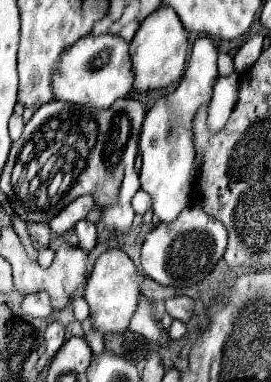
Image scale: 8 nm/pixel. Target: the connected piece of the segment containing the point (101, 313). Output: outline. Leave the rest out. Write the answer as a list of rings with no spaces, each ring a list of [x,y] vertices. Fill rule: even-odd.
[[[109,249],[103,255],[99,255],[85,285],[85,301],[89,303],[91,309],[91,323],[99,333],[113,335],[127,329],[131,315],[137,309],[139,285],[141,285],[141,277],[125,251]]]

